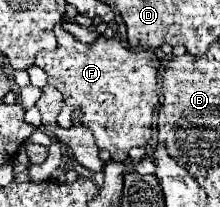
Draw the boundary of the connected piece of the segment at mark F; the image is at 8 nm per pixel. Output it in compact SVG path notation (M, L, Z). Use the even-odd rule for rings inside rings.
M55 25L57 49L39 51L35 65L49 75L49 85L63 93L65 105L57 115L63 129L73 125L71 111L81 109L81 123L95 135L95 145L111 153L115 161L127 161L131 147L145 147L151 141L153 111L157 105L157 73L159 59L153 51L137 51L123 47L117 39L99 37L97 43L85 45L77 41L63 25Z

